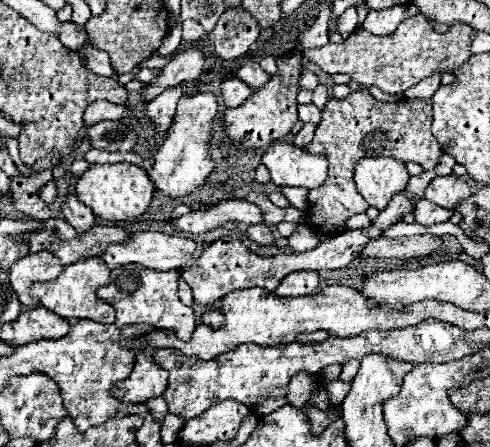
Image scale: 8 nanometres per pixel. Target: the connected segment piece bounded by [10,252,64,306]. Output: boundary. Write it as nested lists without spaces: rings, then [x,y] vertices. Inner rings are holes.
[[[38,252],[20,258],[10,268],[10,284],[24,306],[36,306],[38,300],[30,296],[32,282],[48,282],[60,276],[64,266],[52,252]]]

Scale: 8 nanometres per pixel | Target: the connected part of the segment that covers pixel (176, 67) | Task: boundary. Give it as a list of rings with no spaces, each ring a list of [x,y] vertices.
[[[188,48],[174,56],[174,60],[162,68],[162,74],[150,82],[150,88],[142,92],[144,100],[152,100],[158,96],[166,86],[182,84],[186,80],[196,80],[204,72],[206,56],[200,48]]]

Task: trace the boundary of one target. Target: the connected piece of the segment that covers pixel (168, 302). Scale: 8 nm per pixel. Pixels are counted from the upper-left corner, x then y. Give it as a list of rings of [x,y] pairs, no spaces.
[[[124,266],[112,270],[110,284],[98,288],[98,296],[116,308],[116,326],[126,324],[150,324],[164,330],[174,330],[180,340],[190,340],[196,328],[196,314],[190,306],[182,304],[178,298],[178,272],[176,270],[150,270],[144,266]]]

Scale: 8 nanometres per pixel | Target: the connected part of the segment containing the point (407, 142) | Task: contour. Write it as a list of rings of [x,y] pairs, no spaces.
[[[354,90],[348,98],[330,98],[322,110],[322,120],[316,126],[314,140],[308,144],[308,152],[326,154],[330,168],[326,182],[312,190],[308,196],[306,222],[316,234],[340,234],[346,230],[350,216],[366,212],[368,202],[356,192],[354,166],[366,156],[392,156],[400,162],[416,162],[424,170],[432,170],[442,154],[438,140],[432,134],[432,104],[426,100],[400,100],[384,104],[364,90]]]

